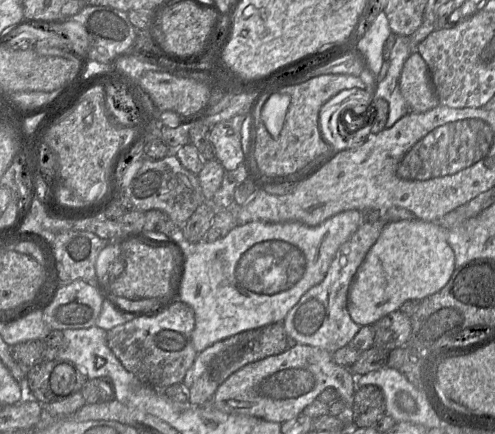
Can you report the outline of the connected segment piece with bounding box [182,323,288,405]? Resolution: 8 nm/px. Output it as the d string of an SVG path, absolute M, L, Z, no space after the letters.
M272 323L240 332L218 341L199 352L193 365L186 372L182 382L188 394L188 402L192 405L201 405L208 402L213 397L217 388L229 376L245 365L286 351L287 338L288 335L283 323Z

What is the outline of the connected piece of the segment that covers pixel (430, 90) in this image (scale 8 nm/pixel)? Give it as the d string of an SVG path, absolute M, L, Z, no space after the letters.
M412 52L404 64L400 91L415 113L427 112L440 104L428 65L418 52Z

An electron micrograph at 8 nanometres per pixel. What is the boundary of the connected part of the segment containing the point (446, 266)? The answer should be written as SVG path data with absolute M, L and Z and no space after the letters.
M416 219L412 221L388 222L384 227L379 239L374 244L374 246L370 249L365 260L359 267L353 279L353 282L350 286L349 293L348 293L348 300L347 300L347 308L352 320L358 325L360 325L361 327L366 325L373 325L378 320L385 317L386 315L399 310L405 301L411 300L411 299L424 300L425 298L439 292L448 283L456 268L455 254L450 244L448 243L448 231L449 230L443 229L442 227L440 227L437 224L437 222L430 222L430 221L420 220L420 219Z

